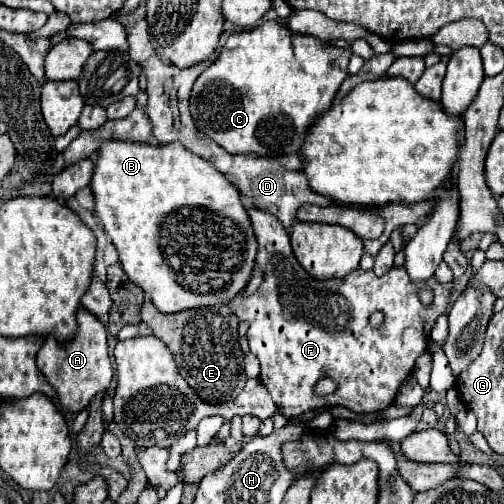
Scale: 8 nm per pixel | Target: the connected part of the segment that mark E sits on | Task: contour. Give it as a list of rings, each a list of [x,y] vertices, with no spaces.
[[[152,302],[142,306],[142,322],[160,338],[176,356],[180,374],[188,386],[208,404],[224,404],[242,392],[246,384],[244,352],[238,344],[238,318],[230,306],[210,306],[178,314],[162,314]]]

